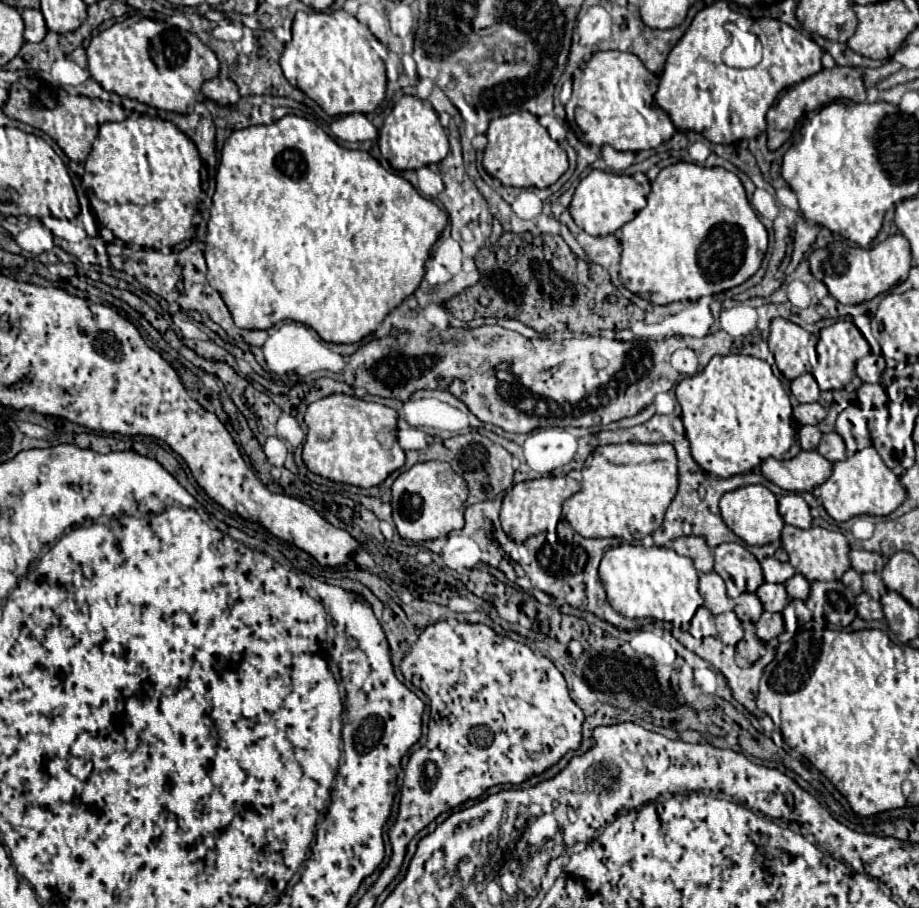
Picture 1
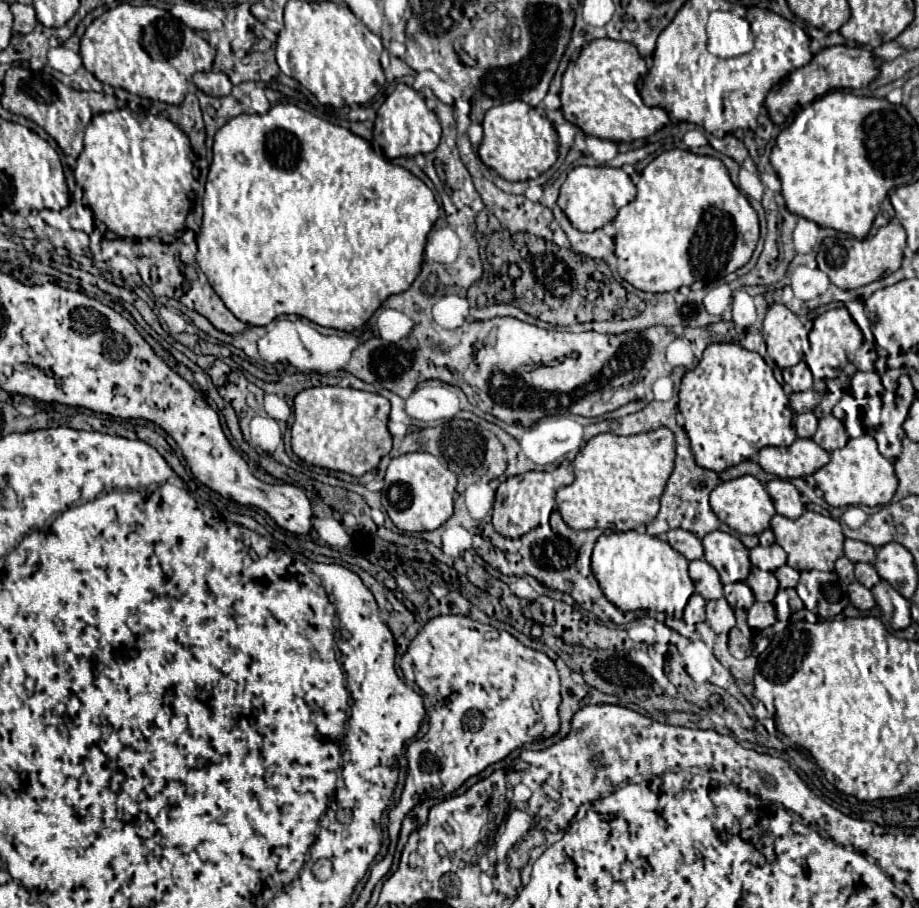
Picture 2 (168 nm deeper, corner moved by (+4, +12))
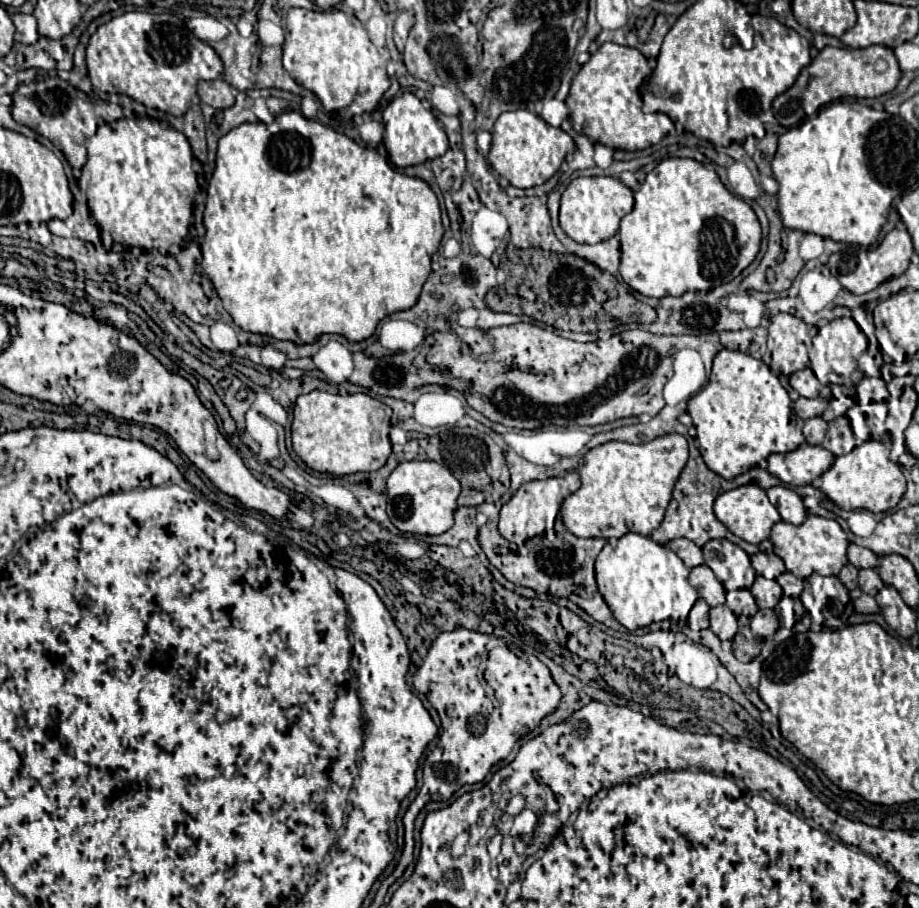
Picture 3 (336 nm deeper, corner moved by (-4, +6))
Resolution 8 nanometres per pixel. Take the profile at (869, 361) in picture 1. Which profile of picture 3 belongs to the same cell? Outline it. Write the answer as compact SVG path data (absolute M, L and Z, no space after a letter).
M875 344L869 346L869 352L863 352L859 358L857 358L857 366L866 376L880 377L880 368L883 364L881 359L881 352Z

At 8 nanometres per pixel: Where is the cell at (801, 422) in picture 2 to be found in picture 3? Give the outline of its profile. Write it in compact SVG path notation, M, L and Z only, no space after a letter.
M821 416L809 418L805 422L805 426L803 426L803 434L805 434L805 438L807 438L809 444L819 444L823 440L825 432L827 432L827 422Z

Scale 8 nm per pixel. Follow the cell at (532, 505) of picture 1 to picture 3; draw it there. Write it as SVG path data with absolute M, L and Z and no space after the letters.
M569 472L563 478L547 478L547 480L533 480L527 482L525 486L521 486L517 490L517 494L501 508L499 514L499 532L503 538L507 538L509 542L521 546L525 544L529 538L545 534L547 530L553 530L553 522L556 521L559 513L561 502L571 496L577 488L581 486L579 474L577 472Z

